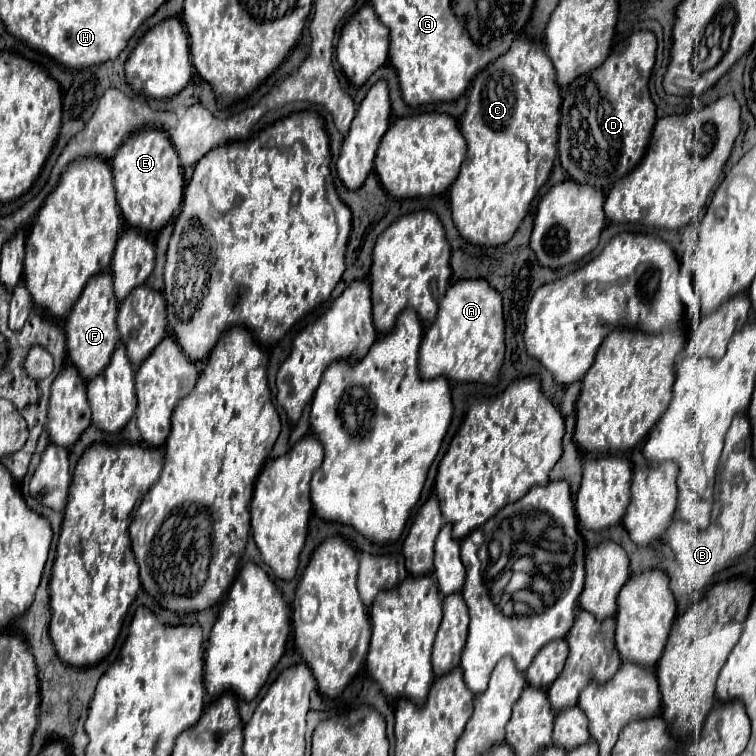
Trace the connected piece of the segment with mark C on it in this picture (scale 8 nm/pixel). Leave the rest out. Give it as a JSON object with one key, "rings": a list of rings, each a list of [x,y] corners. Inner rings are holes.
{"rings":[[[517,39],[511,49],[485,71],[481,71],[469,89],[467,113],[461,119],[461,133],[467,141],[467,157],[459,177],[451,185],[451,213],[459,235],[473,245],[505,245],[517,233],[529,205],[543,183],[549,179],[557,159],[557,127],[559,127],[561,93],[555,83],[555,69],[543,45]]]}

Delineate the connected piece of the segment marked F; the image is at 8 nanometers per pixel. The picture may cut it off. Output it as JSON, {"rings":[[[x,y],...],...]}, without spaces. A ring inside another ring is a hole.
{"rings":[[[99,273],[89,279],[85,291],[73,305],[73,311],[67,319],[65,333],[67,333],[67,355],[69,361],[77,367],[79,375],[89,381],[89,377],[95,377],[109,365],[109,357],[113,355],[113,349],[119,341],[117,331],[117,299],[113,297],[113,277],[111,273]]]}

